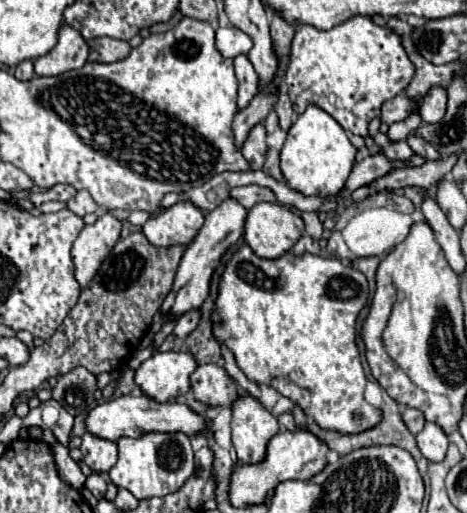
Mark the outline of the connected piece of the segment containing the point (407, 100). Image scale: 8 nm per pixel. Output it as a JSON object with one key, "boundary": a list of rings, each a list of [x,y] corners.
{"boundary":[[[401,93],[383,105],[381,121],[385,121],[387,125],[395,121],[405,121],[413,111],[417,111],[417,103],[413,101],[413,97]]]}

